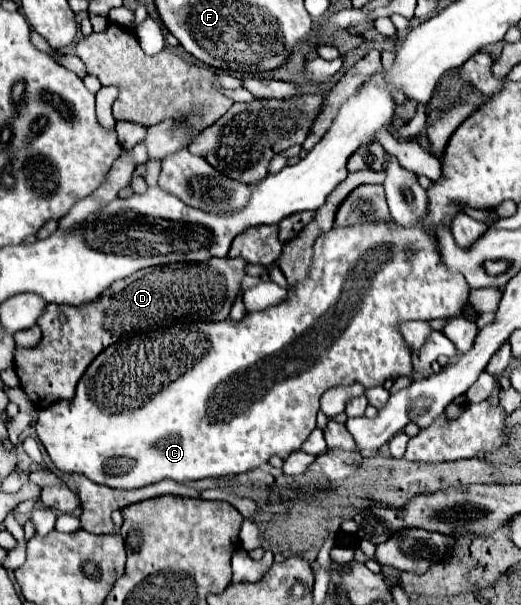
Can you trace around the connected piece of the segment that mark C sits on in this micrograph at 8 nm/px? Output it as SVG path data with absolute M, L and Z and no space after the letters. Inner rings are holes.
M362 223L352 227L334 227L332 231L320 235L314 243L314 259L304 283L298 283L292 291L288 301L268 307L260 313L248 313L242 321L218 321L218 323L192 323L186 327L170 327L160 333L152 333L150 339L140 335L120 339L118 343L106 347L86 369L76 385L76 395L70 401L56 401L50 407L38 411L36 419L36 433L46 447L50 459L62 473L80 473L92 479L94 483L116 487L116 489L138 489L162 479L172 479L178 483L196 481L206 477L226 477L226 475L240 475L250 469L264 465L270 457L278 455L286 459L292 451L298 451L302 443L308 439L312 429L316 427L316 413L318 401L324 391L338 387L338 385L352 385L362 383L364 387L378 387L384 385L388 377L400 377L412 373L412 351L404 343L402 335L398 333L400 321L410 319L446 319L456 317L468 305L470 287L464 283L462 275L448 271L440 263L440 255L436 255L436 247L432 247L432 235L420 227L400 227L388 223ZM404 247L416 247L416 255L412 255L412 263L408 263L408 255L404 255Z

